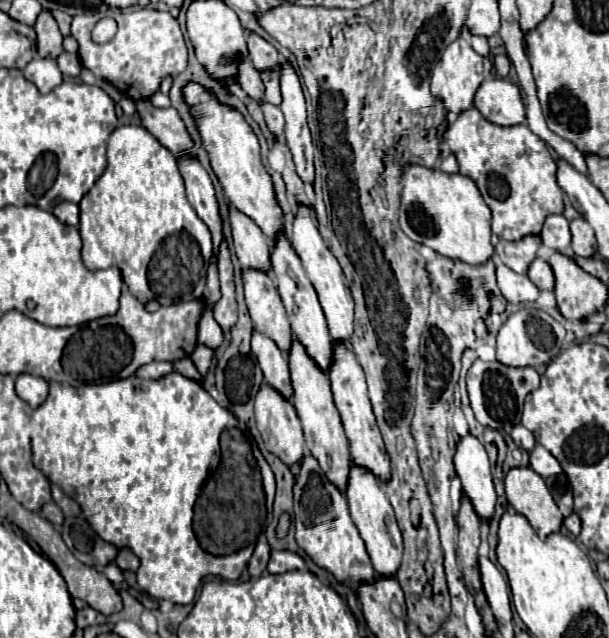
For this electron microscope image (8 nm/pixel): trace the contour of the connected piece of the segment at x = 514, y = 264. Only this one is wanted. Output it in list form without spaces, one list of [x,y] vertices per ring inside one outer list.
[[[523,238],[523,242],[499,242],[495,252],[511,270],[527,274],[529,264],[535,260],[535,252],[541,244],[541,238]]]

